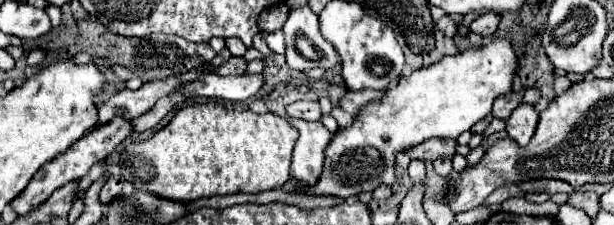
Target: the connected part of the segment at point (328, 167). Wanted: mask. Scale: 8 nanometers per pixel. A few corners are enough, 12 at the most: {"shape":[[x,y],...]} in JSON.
{"shape":[[492,39],[414,71],[326,147],[318,185],[348,199],[396,183],[396,153],[456,139],[512,91]]}

